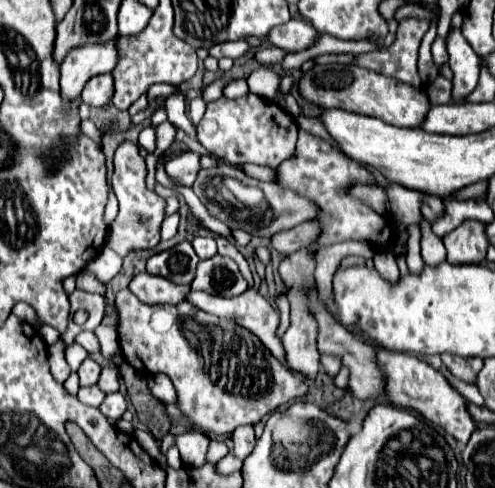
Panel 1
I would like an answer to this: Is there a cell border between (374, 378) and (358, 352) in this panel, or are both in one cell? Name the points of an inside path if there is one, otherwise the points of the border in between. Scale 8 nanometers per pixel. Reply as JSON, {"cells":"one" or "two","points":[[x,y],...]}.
{"cells":"one","points":[[368,365]]}

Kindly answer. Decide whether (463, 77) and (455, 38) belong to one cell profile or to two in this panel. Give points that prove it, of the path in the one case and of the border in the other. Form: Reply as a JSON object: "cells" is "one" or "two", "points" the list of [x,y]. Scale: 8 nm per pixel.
{"cells":"one","points":[[461,58]]}

